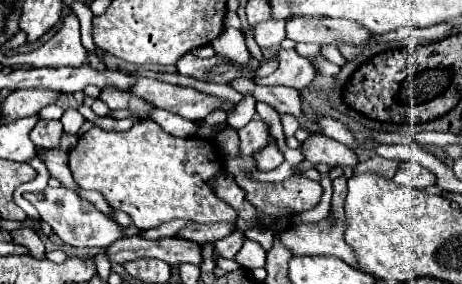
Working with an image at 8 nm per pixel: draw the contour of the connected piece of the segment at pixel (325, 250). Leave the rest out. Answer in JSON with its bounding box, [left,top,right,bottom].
[283,177,357,267]

